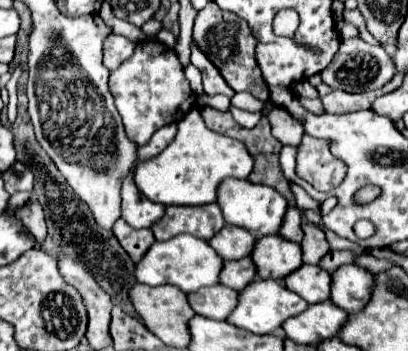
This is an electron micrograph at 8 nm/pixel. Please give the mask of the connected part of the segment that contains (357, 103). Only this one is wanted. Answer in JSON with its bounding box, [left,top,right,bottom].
[322,89,387,113]

